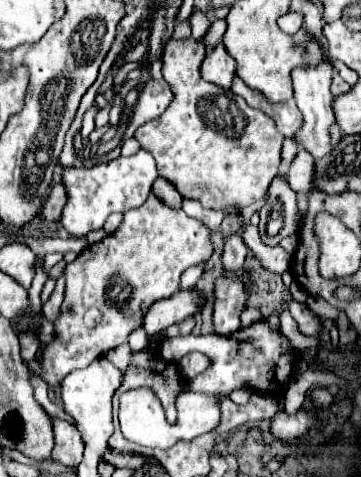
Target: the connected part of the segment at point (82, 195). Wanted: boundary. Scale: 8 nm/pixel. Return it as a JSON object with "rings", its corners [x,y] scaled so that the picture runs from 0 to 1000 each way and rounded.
{"rings":[[[396,310],[357,331],[330,327],[307,340],[269,344],[252,352],[230,352],[230,348],[224,352],[208,352],[208,348],[175,352],[169,382],[186,403],[186,423],[180,423],[169,457],[163,457],[169,478],[180,478],[208,499],[230,499],[252,482],[280,482],[302,449],[352,444],[363,436],[391,432],[407,419],[407,411],[418,407],[418,386],[429,382],[435,369],[440,365],[429,352],[429,335]]]}

